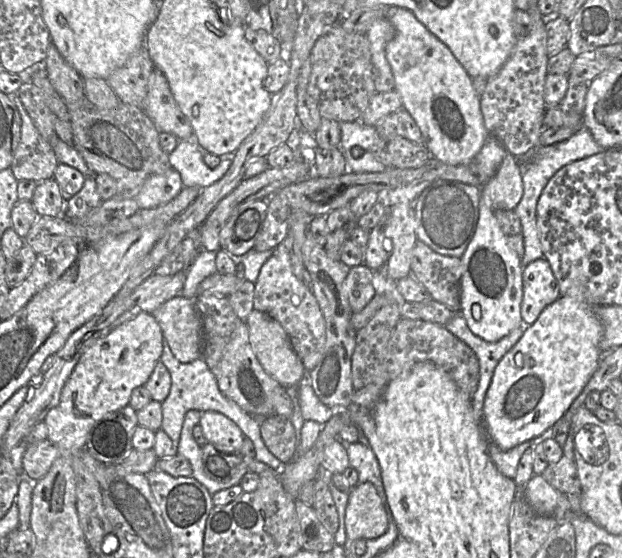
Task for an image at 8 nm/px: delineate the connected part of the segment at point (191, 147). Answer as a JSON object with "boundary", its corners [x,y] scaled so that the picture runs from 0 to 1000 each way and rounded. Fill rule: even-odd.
{"boundary":[[[310,249],[288,251],[283,265],[270,278],[272,290],[291,317],[294,335],[315,335],[322,341],[333,337],[354,323],[367,306],[373,292],[373,280],[354,281],[347,301],[336,301],[326,287],[328,271]]]}

